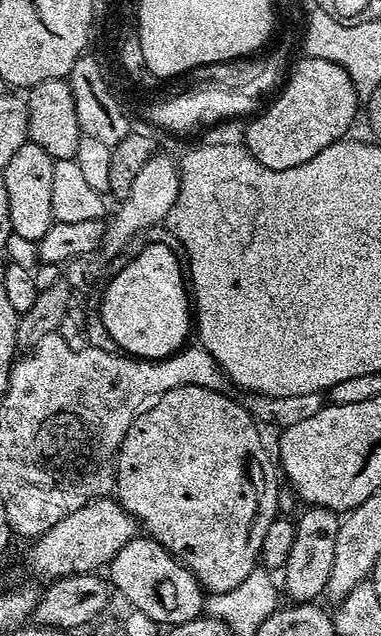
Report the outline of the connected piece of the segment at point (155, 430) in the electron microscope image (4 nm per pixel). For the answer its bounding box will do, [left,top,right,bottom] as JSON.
[116,385,280,595]

